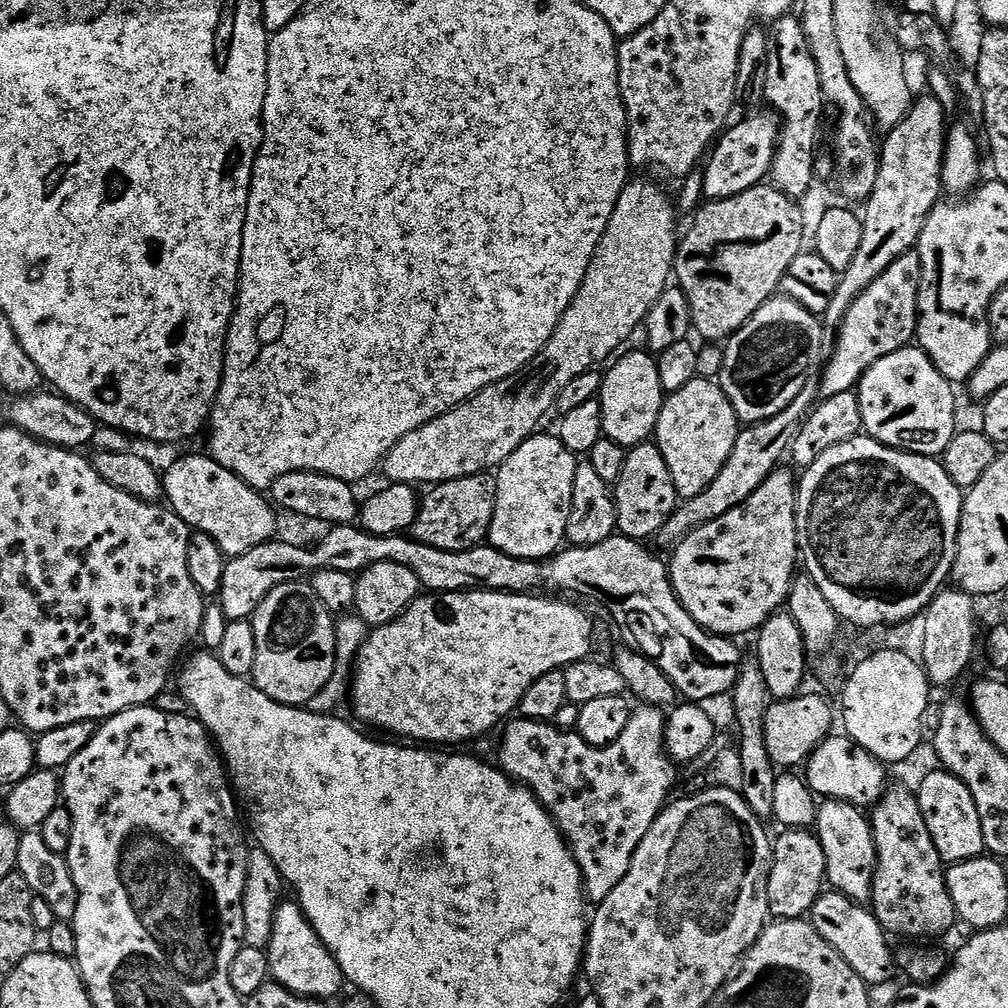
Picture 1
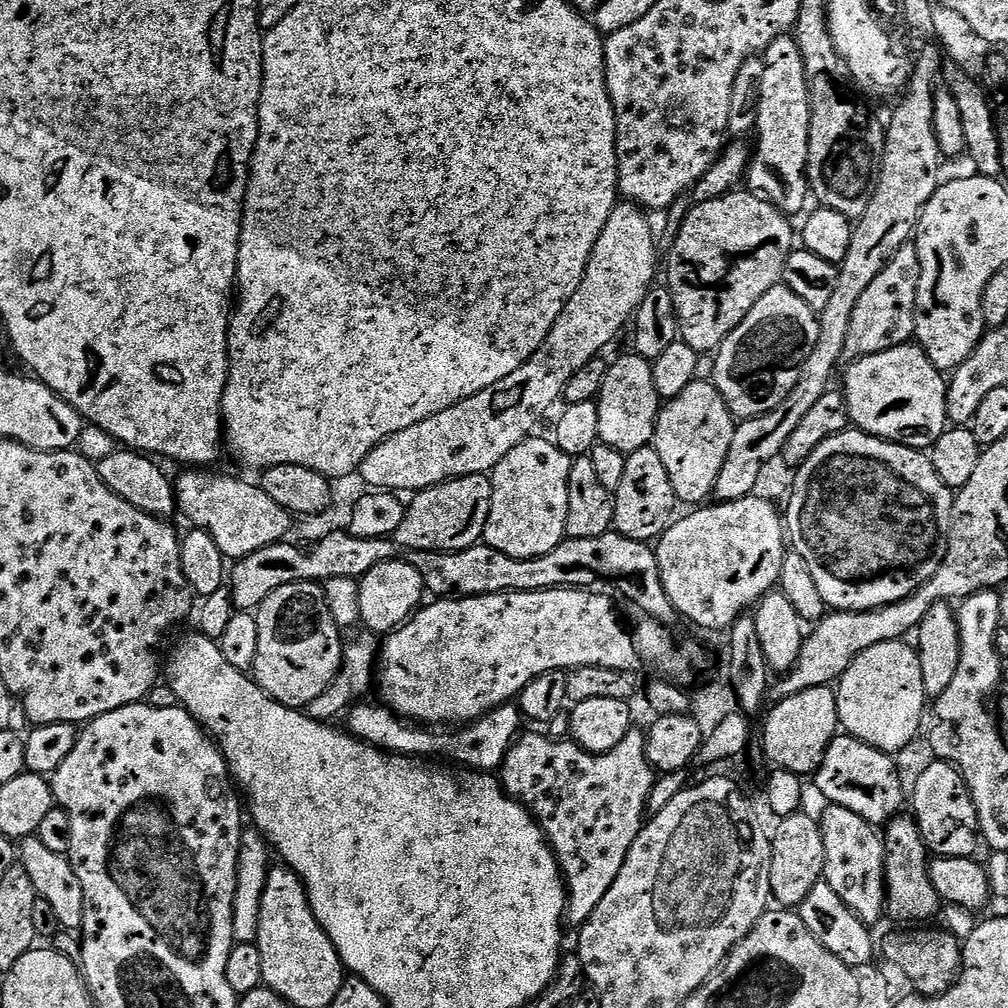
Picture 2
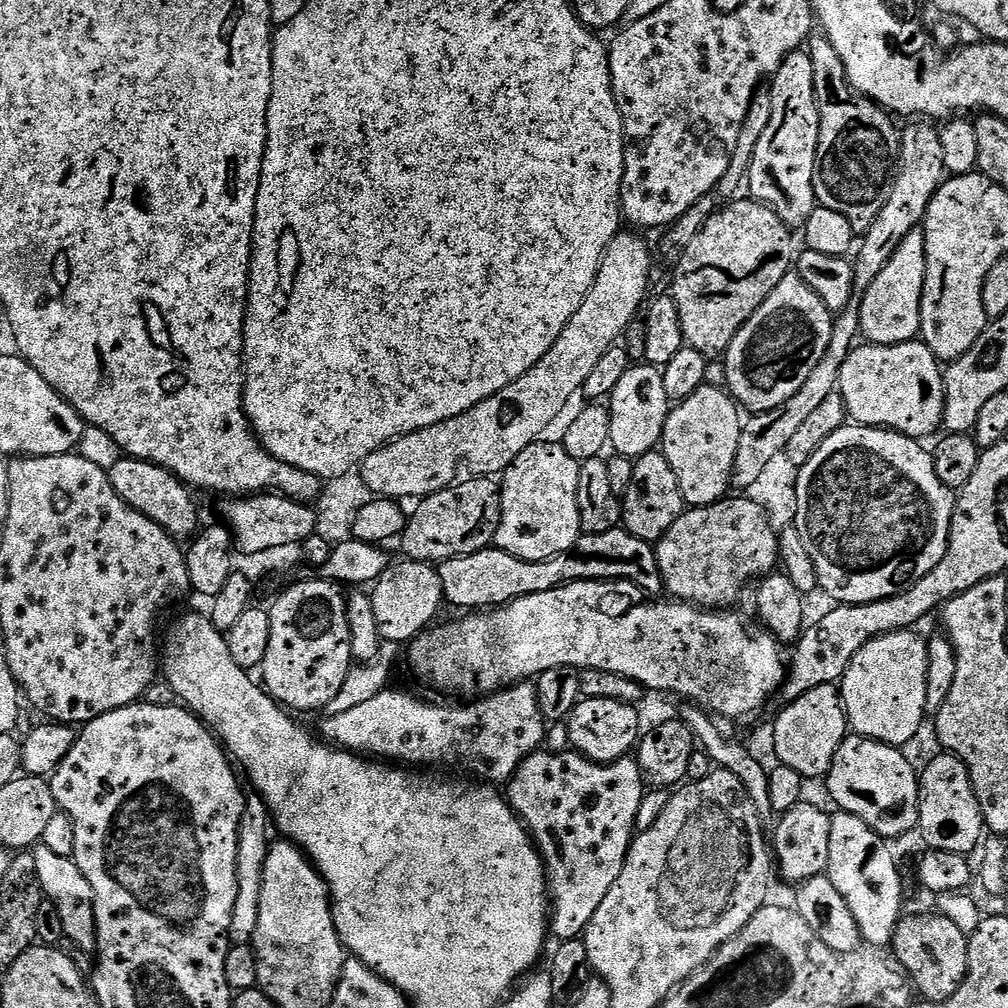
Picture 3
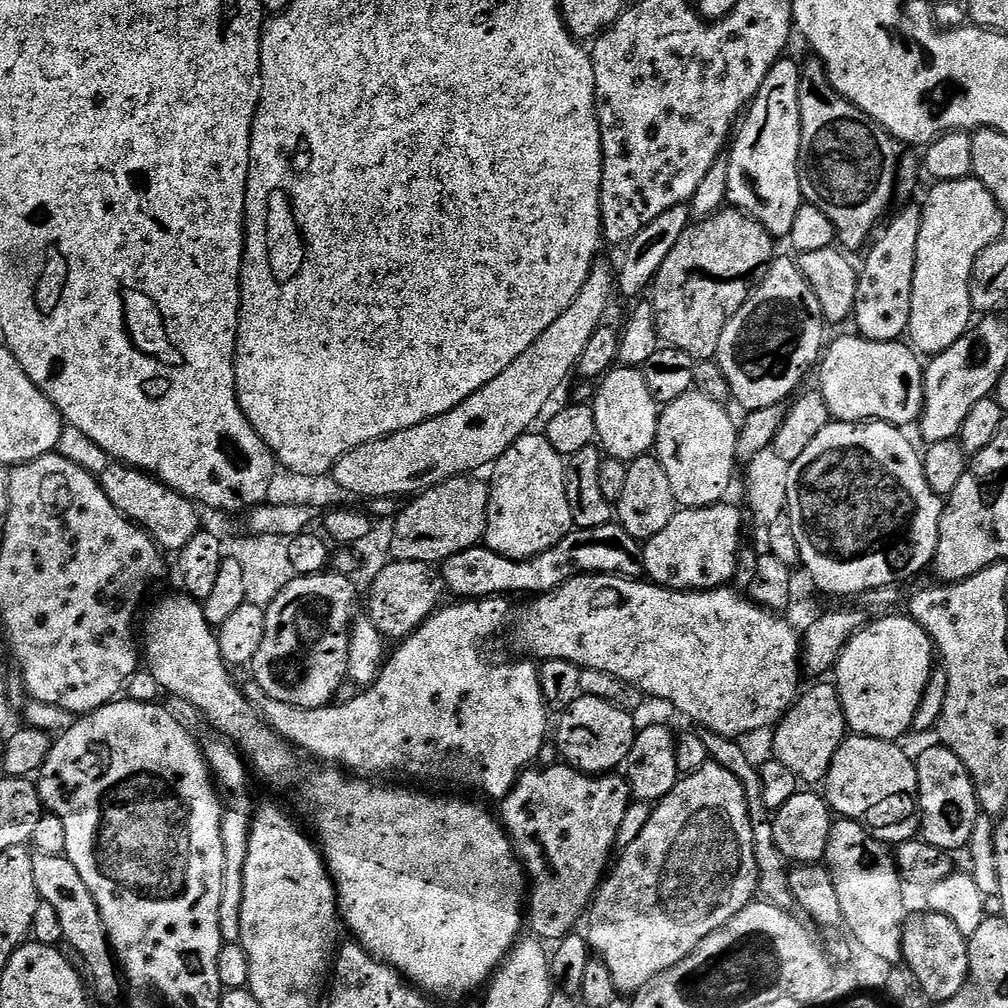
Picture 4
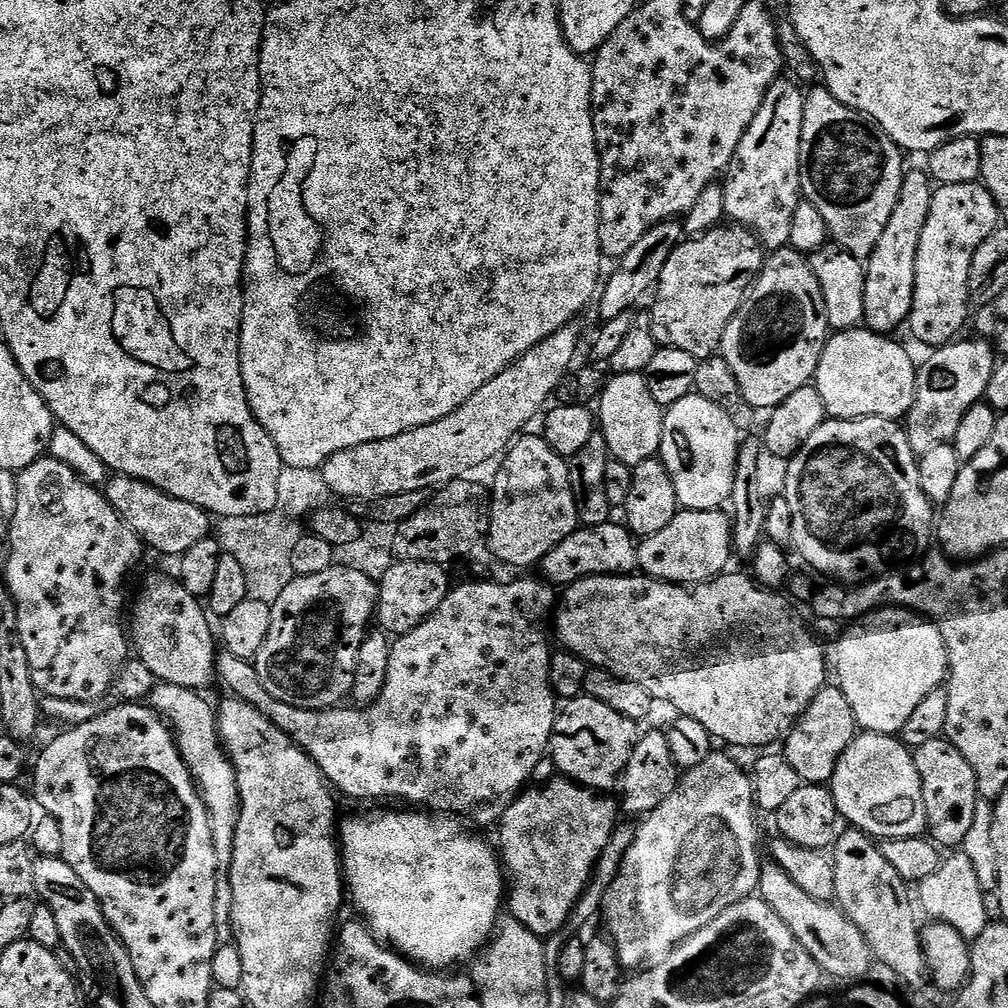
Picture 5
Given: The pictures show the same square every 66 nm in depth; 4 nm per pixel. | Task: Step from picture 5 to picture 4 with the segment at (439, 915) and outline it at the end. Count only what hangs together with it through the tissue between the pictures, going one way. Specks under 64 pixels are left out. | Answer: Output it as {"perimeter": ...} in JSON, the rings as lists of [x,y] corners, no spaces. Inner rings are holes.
{"perimeter":[[[320,766],[317,772],[300,780],[300,800],[312,819],[311,831],[318,845],[324,865],[336,886],[336,906],[339,919],[345,929],[352,931],[351,939],[360,944],[375,960],[383,960],[396,969],[405,981],[411,982],[419,991],[440,1000],[460,1000],[471,992],[476,992],[491,981],[495,971],[504,962],[504,957],[512,951],[521,939],[520,927],[526,924],[526,873],[509,840],[504,825],[495,815],[484,808],[471,804],[468,800],[439,800],[424,792],[411,792],[408,788],[383,788],[383,783],[372,778],[361,778],[349,774],[336,766]]]}

